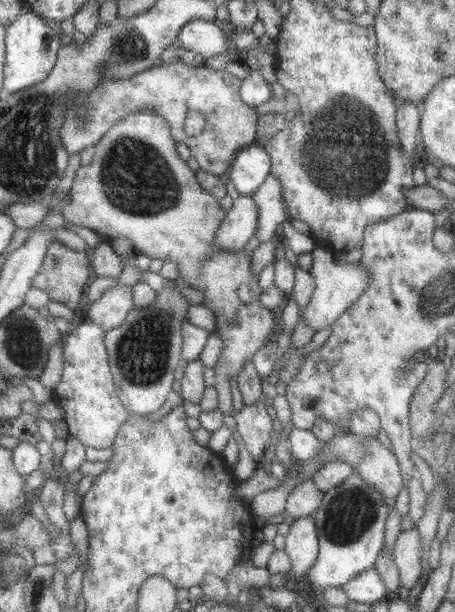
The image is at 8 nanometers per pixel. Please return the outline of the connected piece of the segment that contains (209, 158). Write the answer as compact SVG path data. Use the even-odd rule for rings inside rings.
M176 60L157 64L146 70L145 73L139 73L137 77L107 81L105 85L101 85L88 96L79 96L77 101L71 104L70 110L72 111L66 114L65 126L62 128L63 144L71 154L79 154L81 150L85 150L89 146L98 145L111 129L115 128L119 122L125 121L127 117L146 112L147 109L155 109L171 123L172 133L178 142L188 144L191 147L200 168L220 177L229 168L232 168L238 154L242 152L243 146L249 146L258 140L257 126L260 114L251 105L251 102L247 102L242 96L243 83L244 80L231 74L231 70L214 70L205 64L187 65ZM195 111L199 111L207 117L207 126L200 135L189 136L185 132L185 124L187 124L189 115Z

